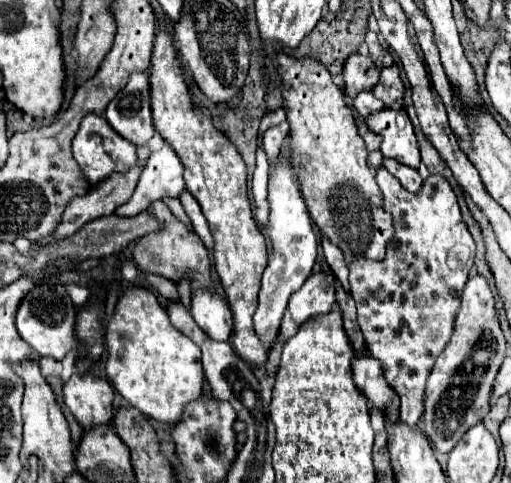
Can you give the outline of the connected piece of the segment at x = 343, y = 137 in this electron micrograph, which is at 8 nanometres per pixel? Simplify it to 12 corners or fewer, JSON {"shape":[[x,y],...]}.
{"shape":[[279,55],[289,149],[313,223],[381,261],[393,235],[345,95]]}

